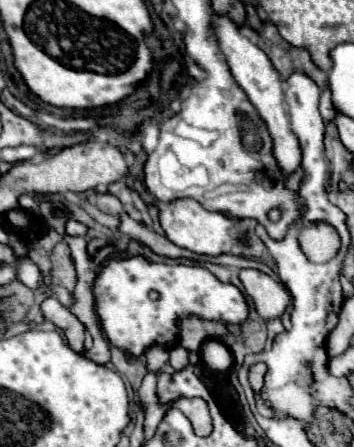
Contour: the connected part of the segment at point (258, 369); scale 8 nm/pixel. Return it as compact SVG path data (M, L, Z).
M256 362L250 366L250 372L248 372L248 380L250 380L250 386L256 394L260 394L262 390L262 380L264 380L264 374L266 374L266 364L264 362Z

